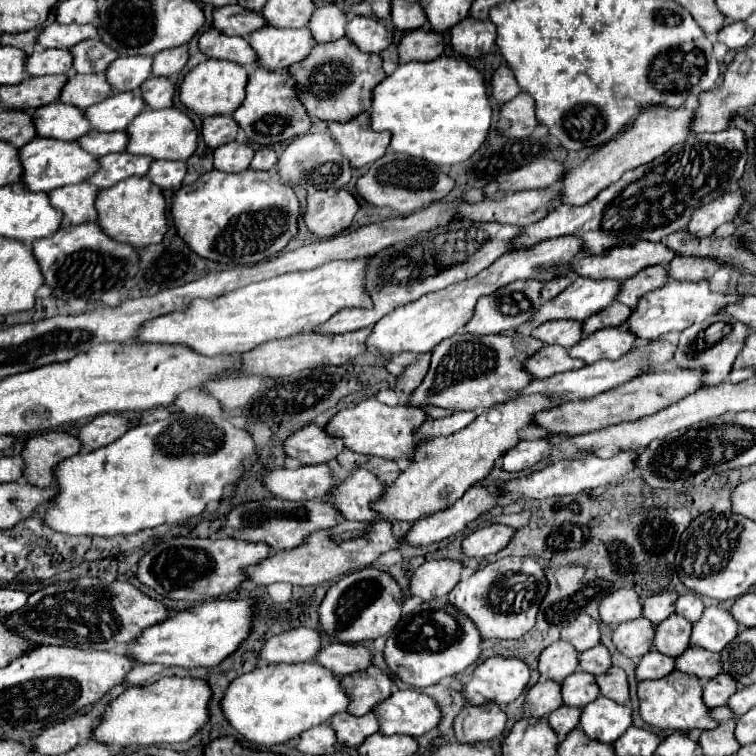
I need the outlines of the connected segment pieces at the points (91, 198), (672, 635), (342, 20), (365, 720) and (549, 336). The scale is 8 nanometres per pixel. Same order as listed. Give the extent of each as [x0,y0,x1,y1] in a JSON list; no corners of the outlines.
[[50,183,100,225],[654,615,692,657],[308,3,348,43],[330,713,378,747],[532,321,582,349]]

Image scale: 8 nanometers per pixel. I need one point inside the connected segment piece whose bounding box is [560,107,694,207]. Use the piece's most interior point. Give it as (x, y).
(652, 134)

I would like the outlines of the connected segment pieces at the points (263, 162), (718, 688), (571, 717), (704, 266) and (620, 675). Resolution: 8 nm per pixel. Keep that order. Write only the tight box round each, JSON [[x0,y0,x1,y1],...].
[[250,147,278,171],[704,675,736,709],[548,707,580,739],[668,257,722,281],[598,667,630,703]]

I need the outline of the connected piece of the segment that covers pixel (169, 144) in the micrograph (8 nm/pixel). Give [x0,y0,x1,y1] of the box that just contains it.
[126,107,198,161]

